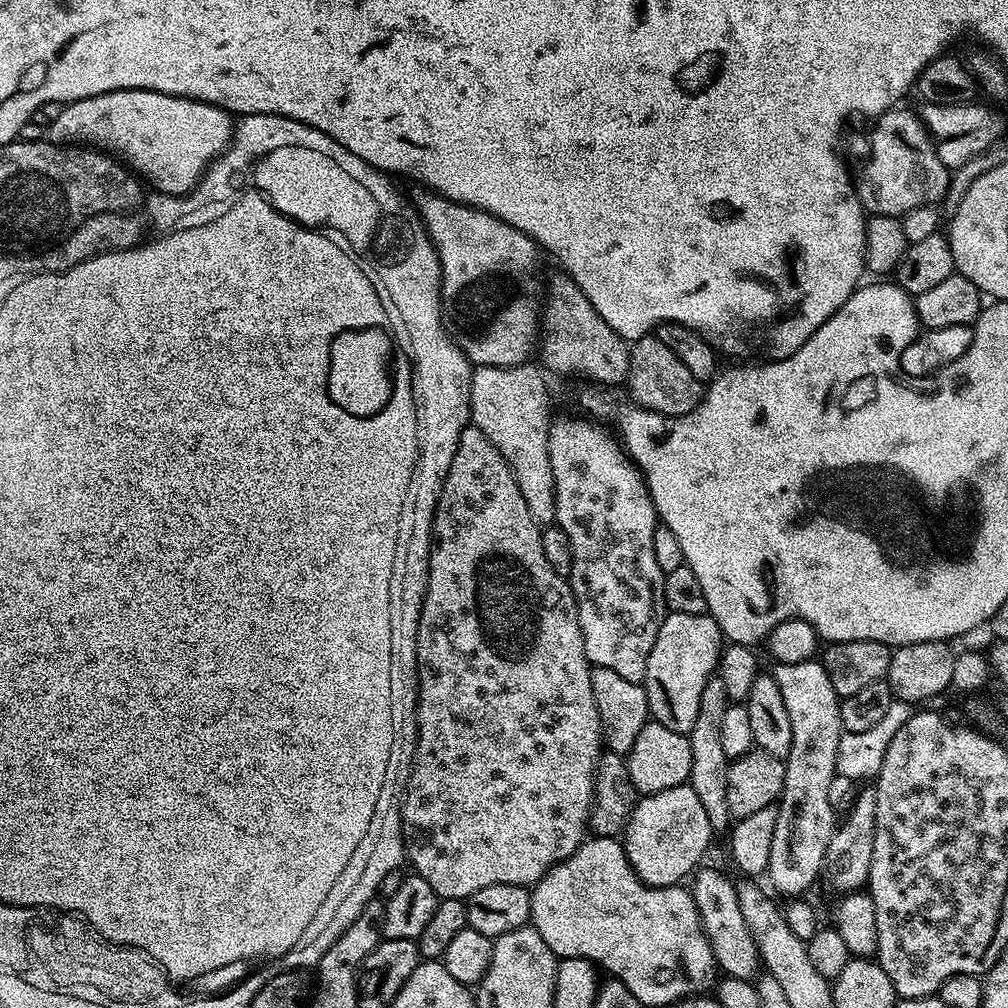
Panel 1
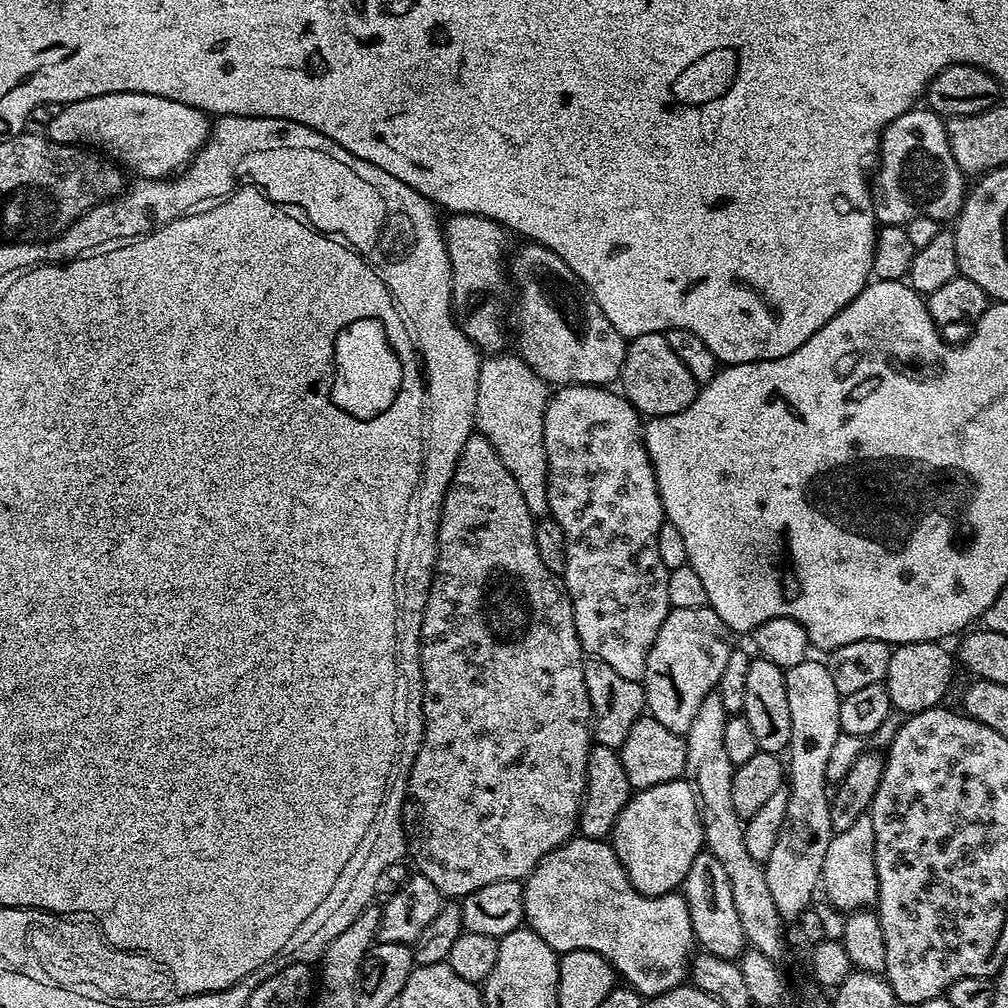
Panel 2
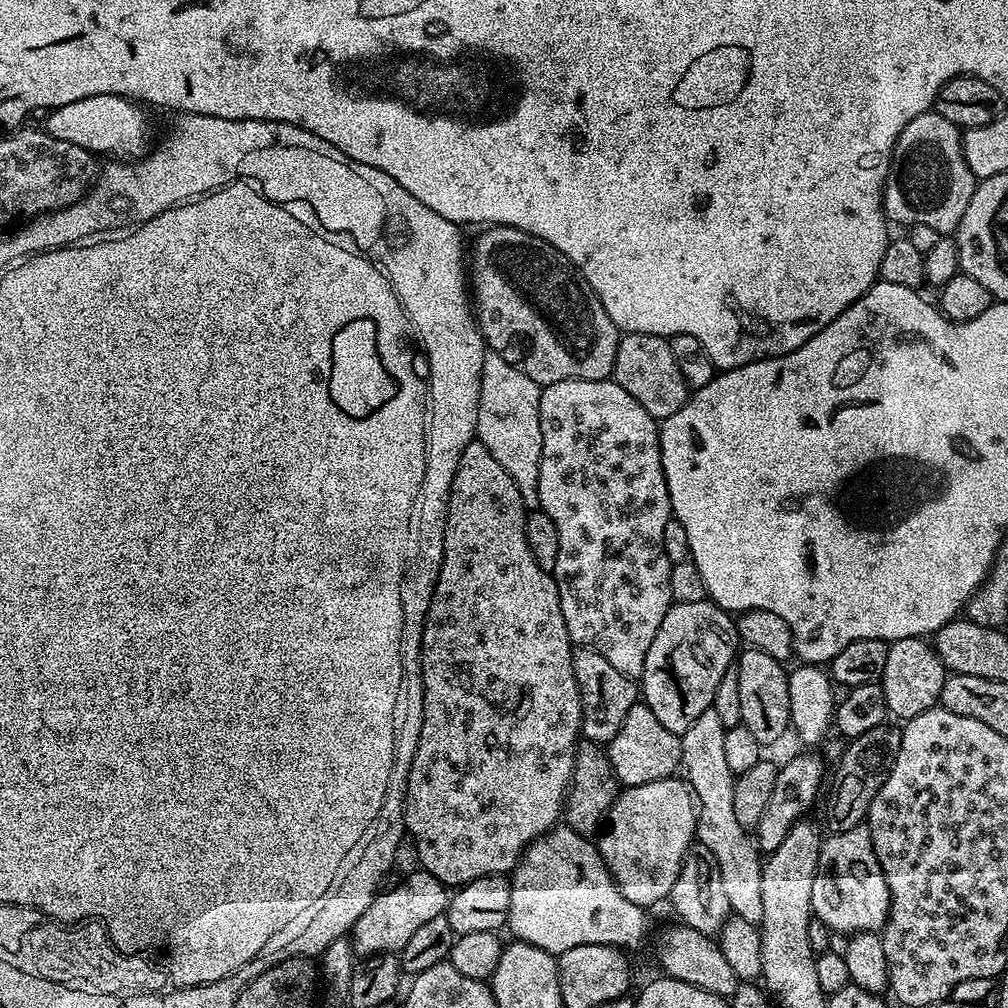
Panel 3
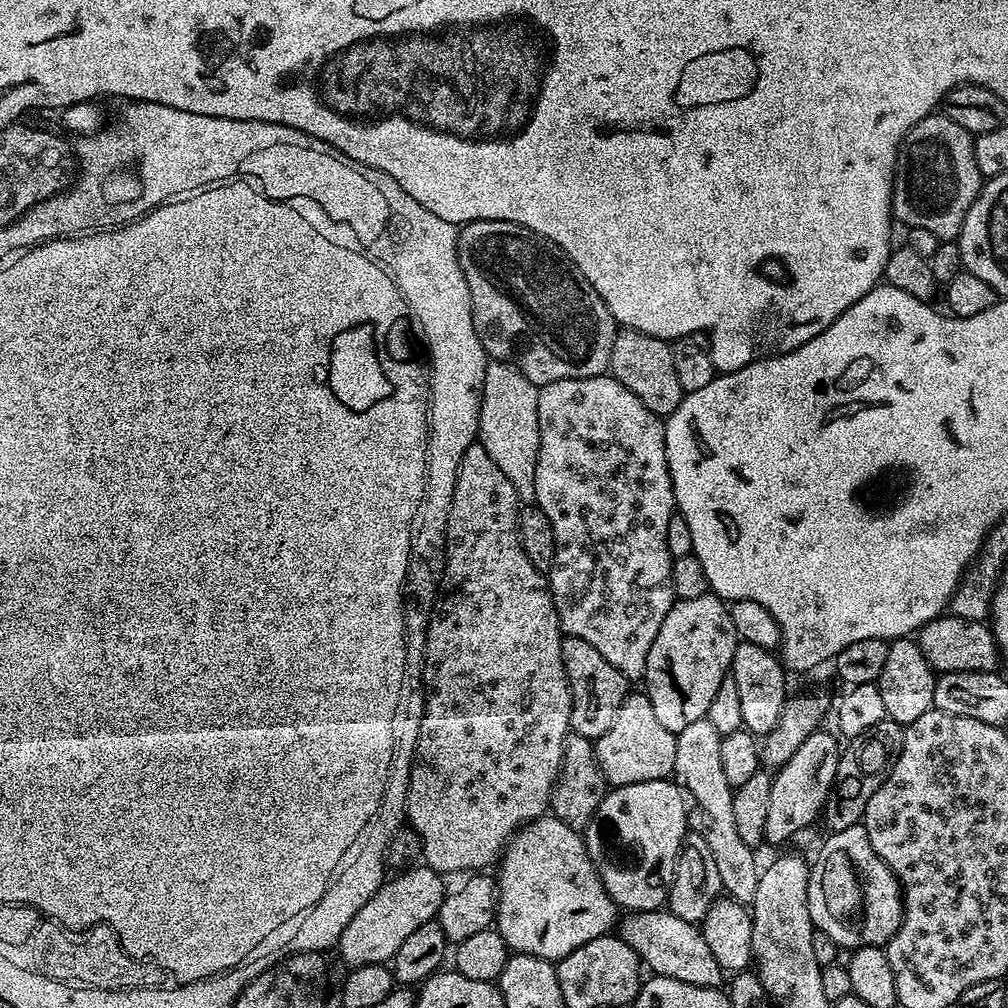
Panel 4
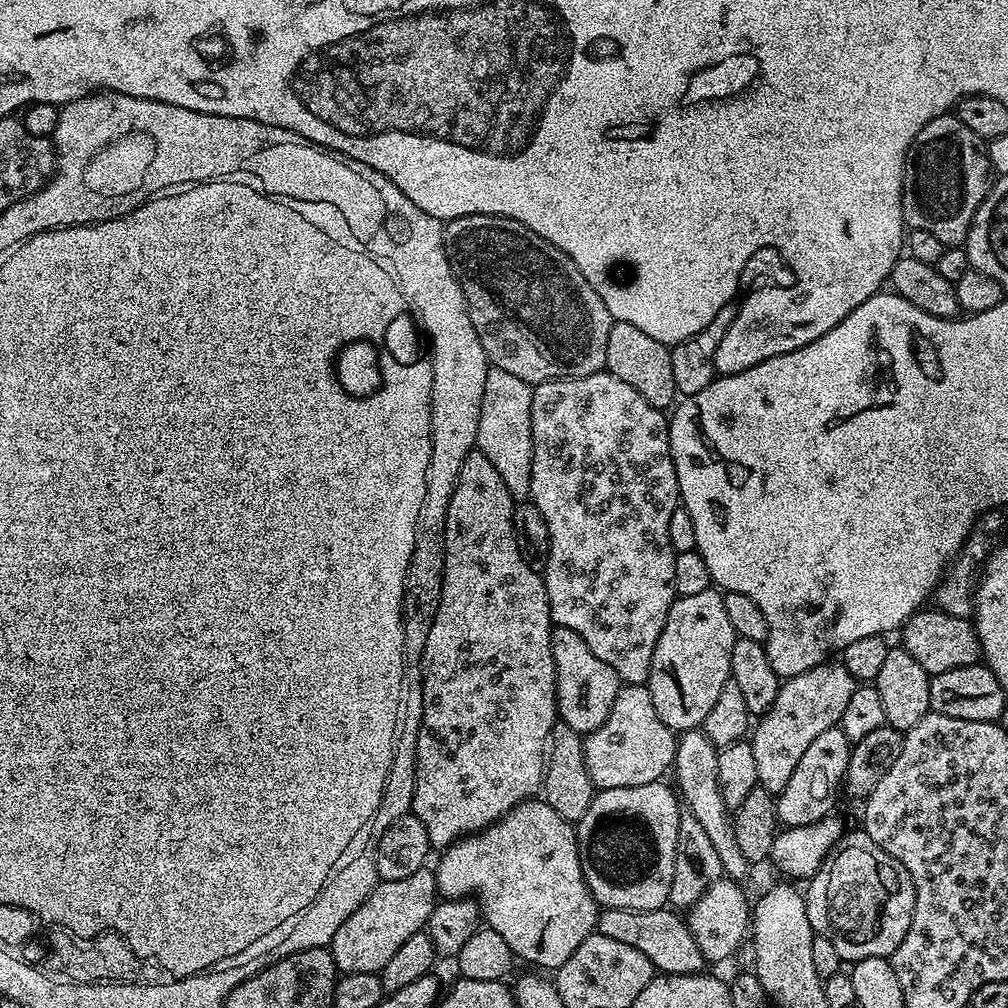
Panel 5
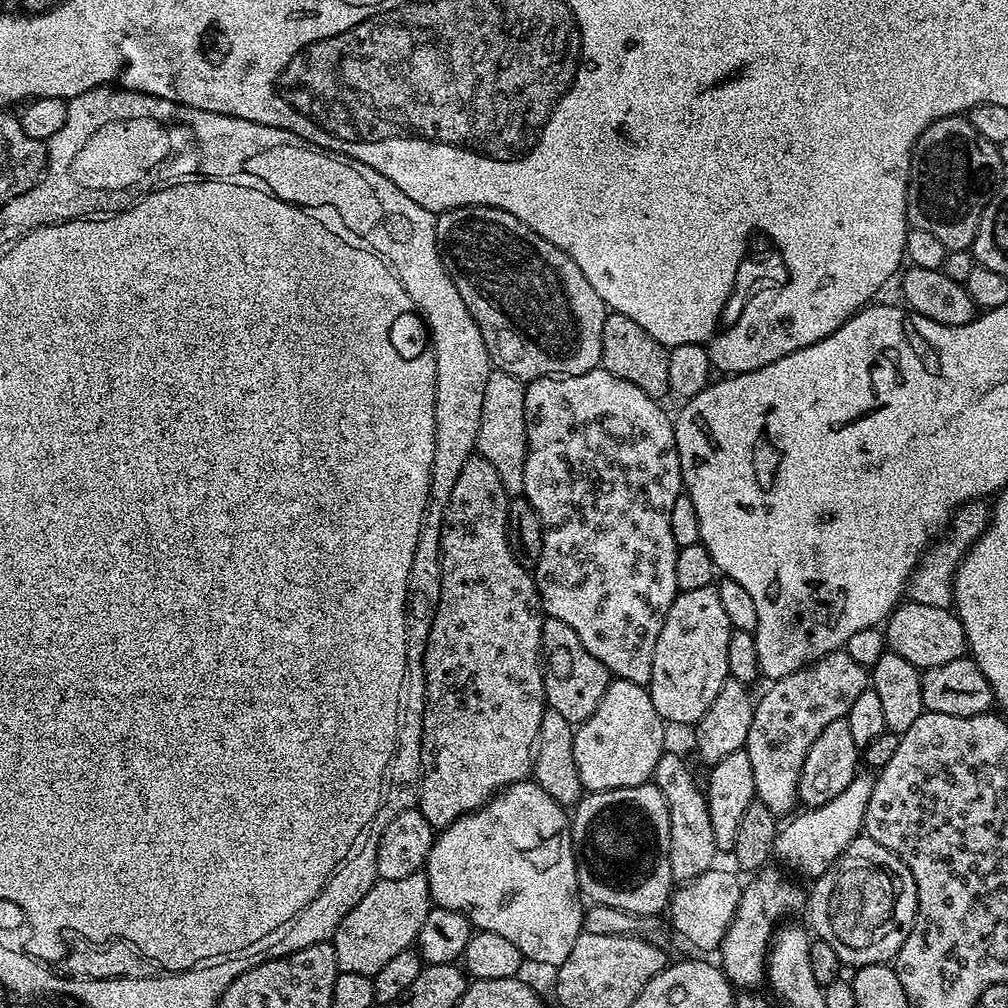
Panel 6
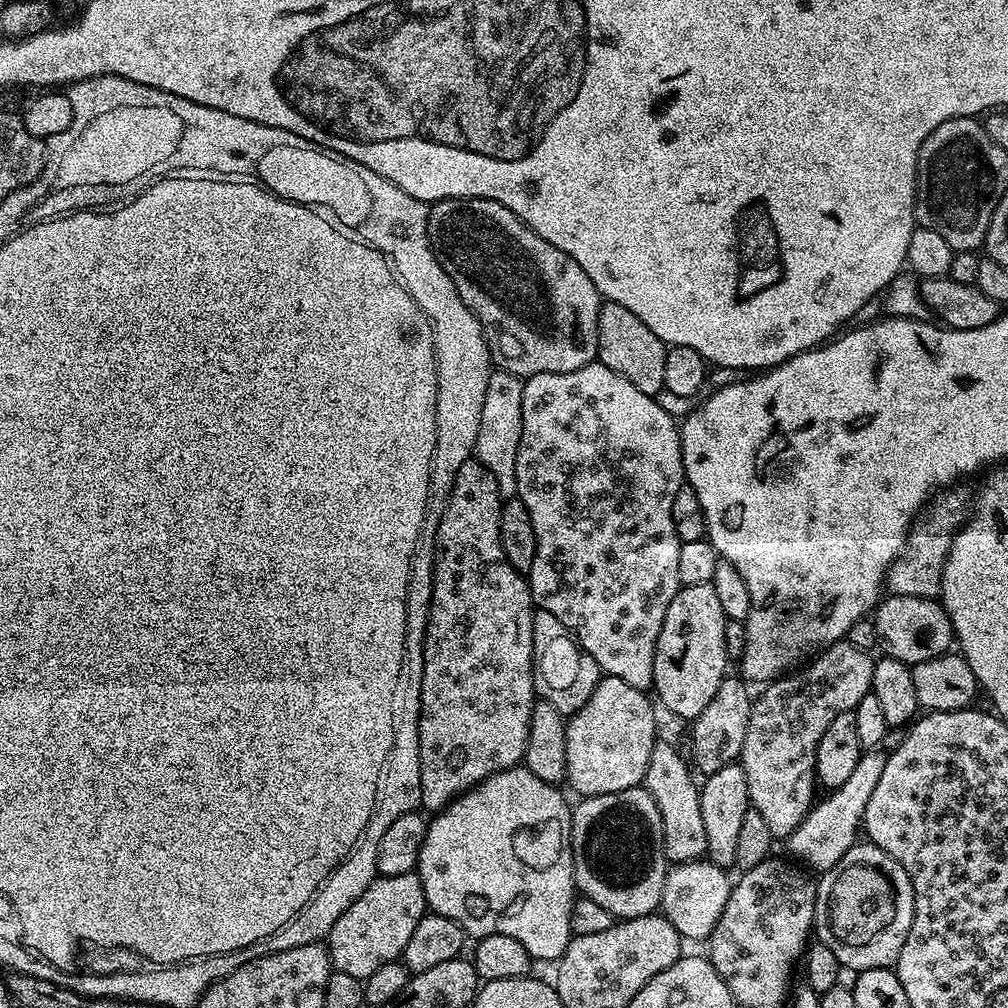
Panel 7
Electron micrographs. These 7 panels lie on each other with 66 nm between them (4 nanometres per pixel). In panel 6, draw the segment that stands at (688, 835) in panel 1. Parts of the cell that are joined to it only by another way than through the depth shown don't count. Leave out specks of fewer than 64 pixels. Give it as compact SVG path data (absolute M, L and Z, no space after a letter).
M649 782L622 790L589 792L575 805L570 823L572 849L576 855L576 880L585 897L596 896L592 898L613 904L633 916L660 916L667 909L674 891L670 870L670 810L657 784Z

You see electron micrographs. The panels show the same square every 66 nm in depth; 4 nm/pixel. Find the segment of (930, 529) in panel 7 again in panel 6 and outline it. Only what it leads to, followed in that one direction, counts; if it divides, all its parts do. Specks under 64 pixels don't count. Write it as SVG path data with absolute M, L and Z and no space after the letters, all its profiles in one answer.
M976 502L971 506L959 509L950 521L952 540L937 539L921 556L919 564L916 565L916 569L908 580L906 589L907 599L911 603L922 606L938 606L939 608L953 607L952 583L956 577L956 567L960 565L960 561L968 553L968 549L975 544L977 538L988 529L990 511L988 512L986 505L987 503L984 502Z

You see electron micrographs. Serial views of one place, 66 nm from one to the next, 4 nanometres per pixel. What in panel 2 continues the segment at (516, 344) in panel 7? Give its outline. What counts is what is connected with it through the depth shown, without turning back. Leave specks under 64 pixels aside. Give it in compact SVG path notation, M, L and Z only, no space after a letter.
M531 242L521 243L521 248L510 256L510 276L516 279L520 291L520 317L516 320L516 348L524 364L549 386L565 384L594 384L612 386L620 379L626 337L602 314L598 302L588 293L584 283L549 248Z

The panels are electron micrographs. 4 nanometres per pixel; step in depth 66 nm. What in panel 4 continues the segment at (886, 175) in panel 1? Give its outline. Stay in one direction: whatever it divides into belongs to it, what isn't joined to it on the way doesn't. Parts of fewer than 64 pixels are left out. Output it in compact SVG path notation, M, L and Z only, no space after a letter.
M929 114L925 120L915 124L904 138L892 181L892 214L908 228L930 230L937 241L952 242L959 237L962 222L978 198L981 187L982 177L974 154L972 133L962 130L958 122L950 122L943 114Z

